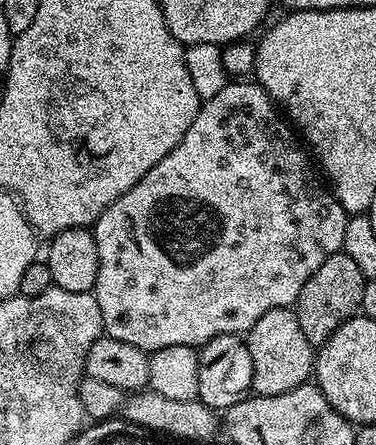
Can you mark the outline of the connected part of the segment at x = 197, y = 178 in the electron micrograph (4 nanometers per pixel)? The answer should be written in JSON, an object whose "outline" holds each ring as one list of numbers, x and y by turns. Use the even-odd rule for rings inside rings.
{"outline":[[230,80,223,92,204,99,183,140,179,140,179,144,175,144,175,148,171,148,171,152,167,152,167,156,163,156,163,160,159,160,159,164,155,164,155,168,151,168,151,172,147,172,147,176,143,176,143,180,135,184,135,188,123,192,123,196,119,196,115,204,108,206,91,227,93,239,99,248,99,276,95,293,104,333,123,344,131,344,146,352,171,348,171,344,200,348,215,336,244,335,255,324,255,320,263,316,263,312,292,307,299,292,303,292,303,284,307,284,311,272,315,272,315,268,319,268,319,264,323,264,327,256,342,253,343,231,346,230,350,217,332,190,319,177,311,158,309,163,308,157,310,155,299,141,294,127,286,121,277,103,256,81]]}

